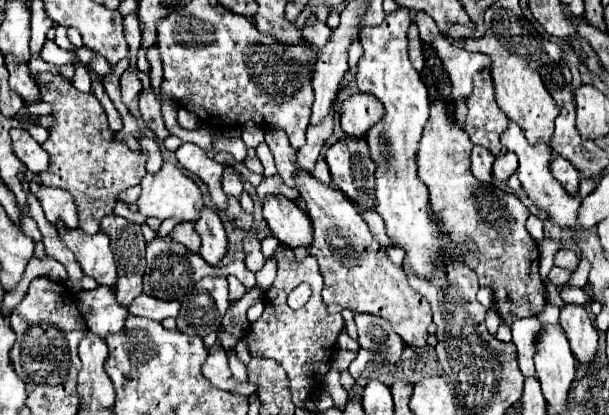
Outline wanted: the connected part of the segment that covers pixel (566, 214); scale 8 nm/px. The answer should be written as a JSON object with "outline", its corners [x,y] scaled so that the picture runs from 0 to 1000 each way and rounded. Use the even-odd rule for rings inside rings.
{"outline":[[[834,292],[834,311],[824,320],[821,330],[824,349],[834,359],[834,364],[844,364],[851,373],[851,431],[857,436],[857,451],[864,460],[864,470],[883,494],[883,504],[890,504],[893,513],[900,513],[920,547],[929,547],[929,552],[952,552],[949,547],[949,499],[952,499],[952,475],[939,475],[933,470],[923,446],[906,427],[903,417],[903,354],[897,349],[883,349],[883,354],[870,354],[870,345],[864,340],[864,330],[857,325],[857,311],[844,296],[844,292]]]}

